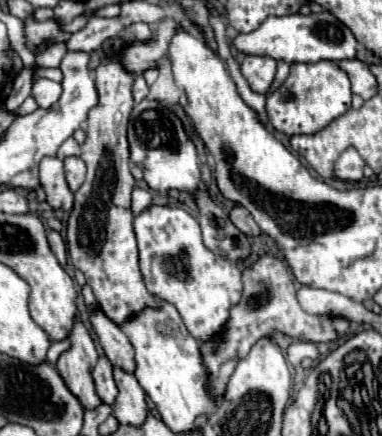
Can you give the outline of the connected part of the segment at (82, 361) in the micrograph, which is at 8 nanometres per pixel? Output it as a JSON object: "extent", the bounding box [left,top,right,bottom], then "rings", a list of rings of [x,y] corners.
{"extent":[57,317,101,409],"rings":[[[75,317],[71,333],[67,335],[71,347],[59,355],[57,371],[73,395],[79,397],[85,409],[97,407],[101,401],[95,395],[91,371],[97,365],[97,351],[93,339],[79,317]]]}

